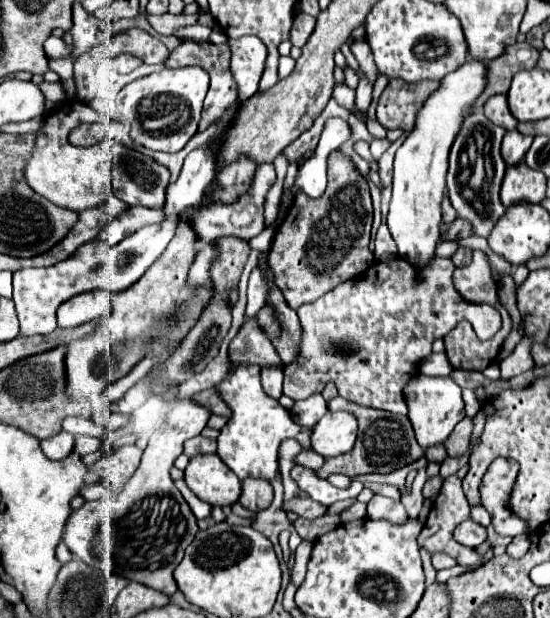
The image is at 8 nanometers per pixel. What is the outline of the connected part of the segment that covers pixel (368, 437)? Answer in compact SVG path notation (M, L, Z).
M343 397L331 399L329 409L331 411L347 411L347 413L355 415L359 421L359 433L357 433L355 447L349 453L341 455L341 457L325 459L323 467L315 471L317 477L321 477L321 479L327 479L331 473L343 473L347 477L357 477L357 475L365 475L365 473L391 473L391 471L401 469L425 455L421 445L417 445L411 421L405 415L393 415L393 413L385 413L379 409L361 407L351 401L345 401Z

